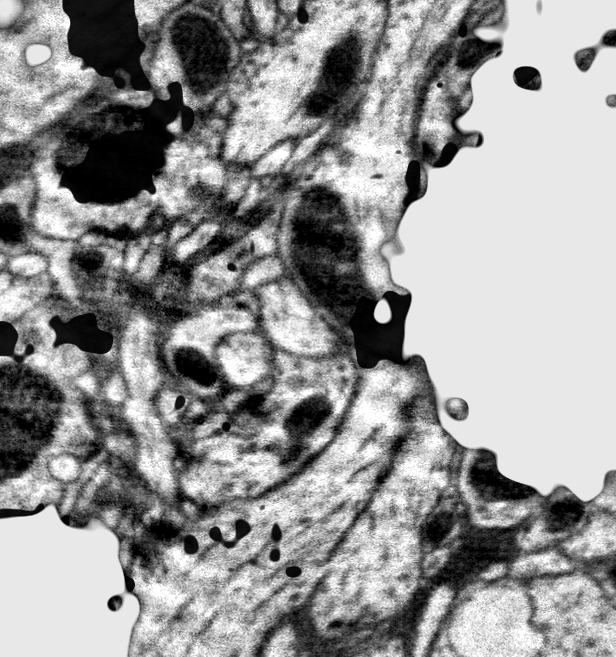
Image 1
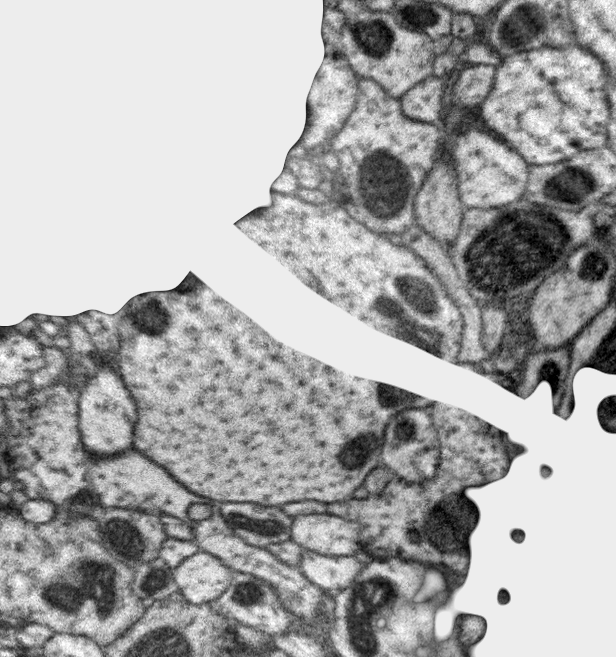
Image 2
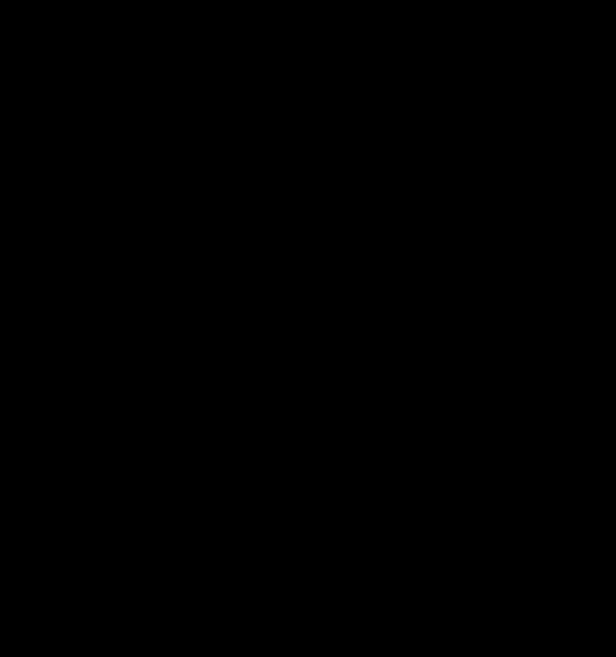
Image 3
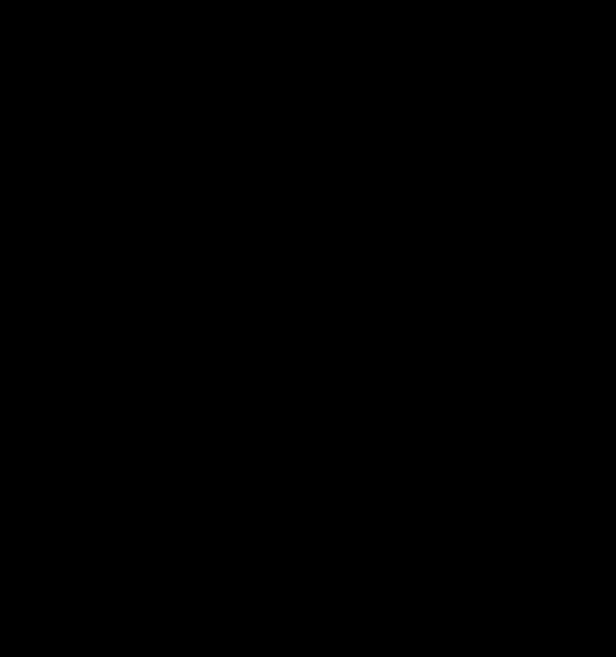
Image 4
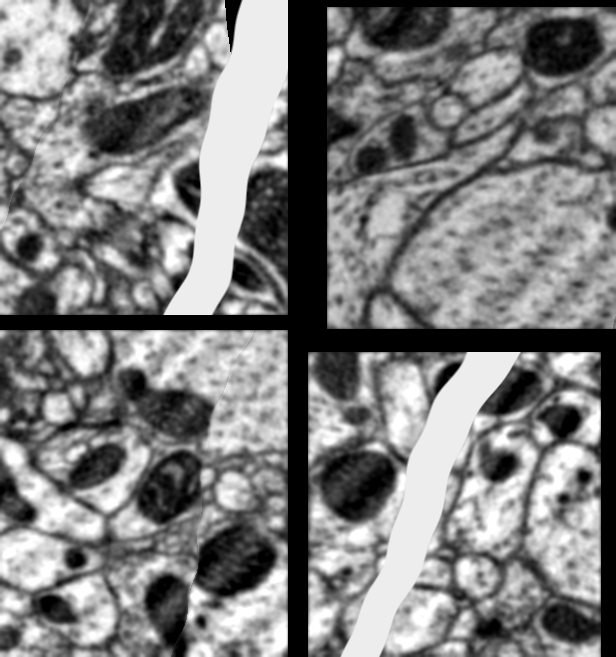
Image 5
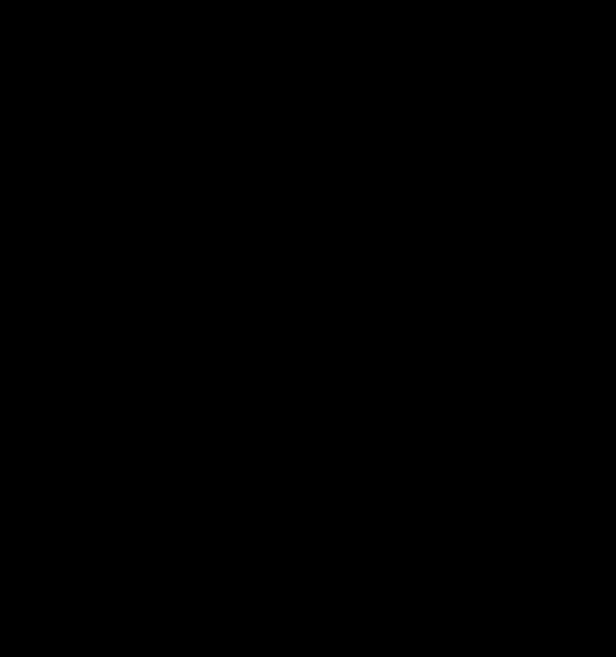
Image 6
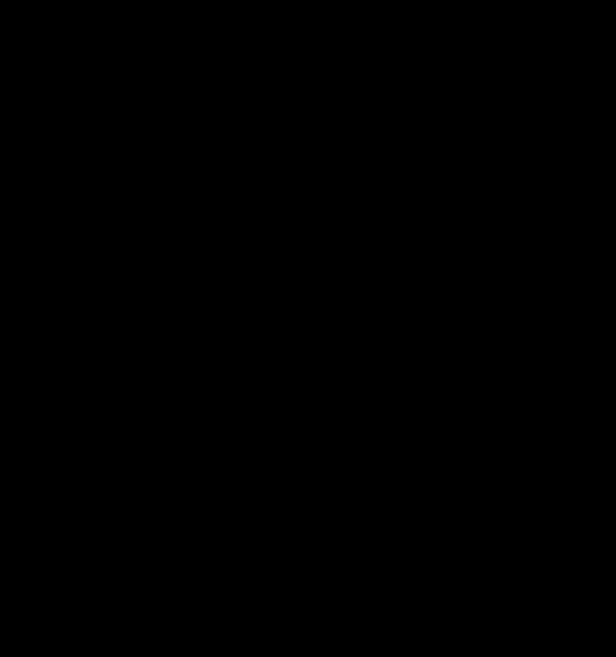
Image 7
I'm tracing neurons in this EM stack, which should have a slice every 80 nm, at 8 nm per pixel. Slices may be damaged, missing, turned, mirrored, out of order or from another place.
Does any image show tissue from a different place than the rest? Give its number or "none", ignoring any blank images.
1

